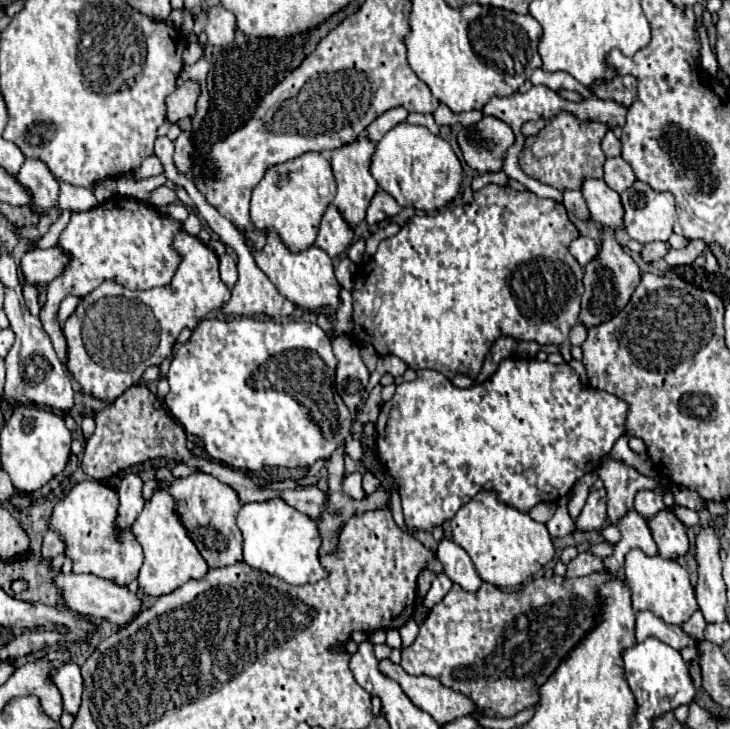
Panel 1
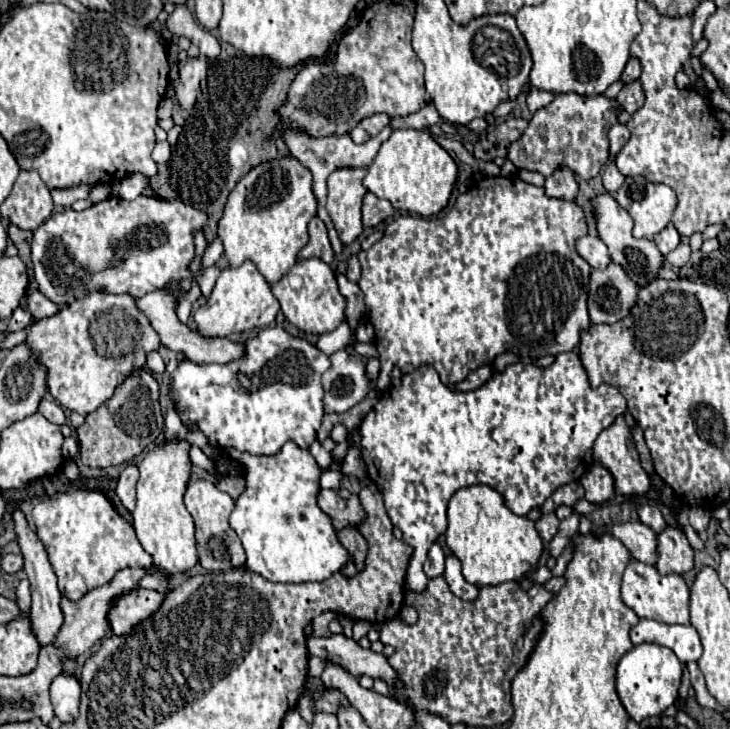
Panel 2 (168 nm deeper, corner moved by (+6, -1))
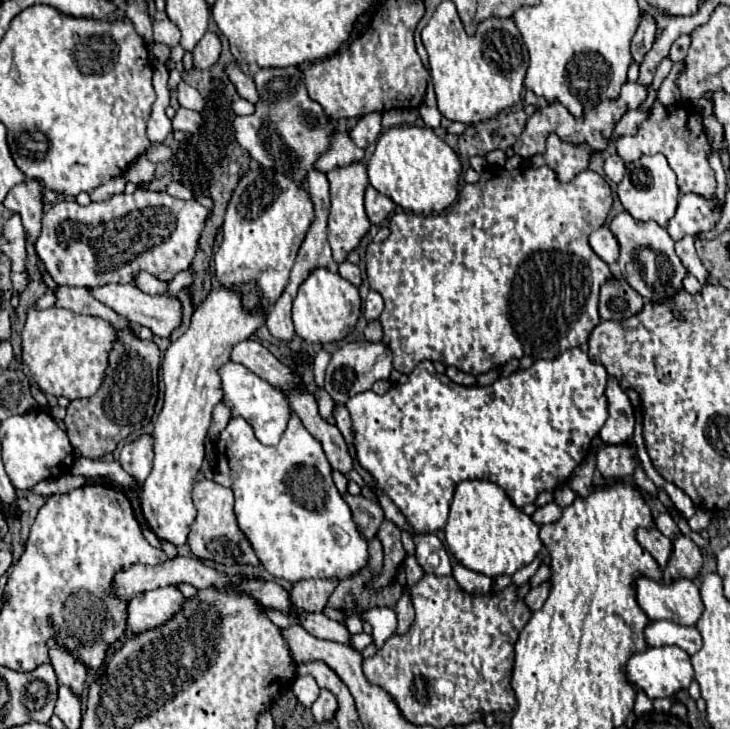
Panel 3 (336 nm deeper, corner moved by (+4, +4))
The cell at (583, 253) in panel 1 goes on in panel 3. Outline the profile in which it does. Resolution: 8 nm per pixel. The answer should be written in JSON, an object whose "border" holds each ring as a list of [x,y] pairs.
{"border":[[[602,226],[590,234],[590,246],[606,264],[612,266],[618,260],[620,244],[608,226]]]}

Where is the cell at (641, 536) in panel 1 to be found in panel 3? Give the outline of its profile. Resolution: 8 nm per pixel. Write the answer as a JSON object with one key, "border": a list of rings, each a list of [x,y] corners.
{"border":[[[642,528],[642,530],[638,530],[636,538],[656,558],[660,568],[666,568],[668,558],[672,554],[672,540],[666,538],[664,534],[660,534],[660,530],[656,530],[656,528],[652,528],[652,530]]]}

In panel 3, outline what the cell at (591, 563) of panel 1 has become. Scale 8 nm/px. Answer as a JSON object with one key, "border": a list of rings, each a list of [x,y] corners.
{"border":[[[544,582],[544,584],[538,586],[538,588],[532,588],[532,590],[526,594],[526,598],[524,598],[526,606],[528,606],[532,612],[540,610],[540,606],[542,606],[542,604],[546,602],[546,598],[548,598],[548,592],[550,592],[550,582]]]}

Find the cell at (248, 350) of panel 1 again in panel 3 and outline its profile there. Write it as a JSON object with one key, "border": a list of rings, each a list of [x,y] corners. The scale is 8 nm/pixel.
{"border":[[[228,362],[218,370],[218,374],[222,378],[224,400],[226,400],[228,408],[232,410],[232,416],[246,418],[248,424],[254,428],[254,434],[260,442],[276,444],[280,440],[280,436],[284,432],[284,426],[290,418],[290,412],[292,412],[286,396],[280,390],[276,390],[274,386],[268,386],[268,382],[264,382],[260,376],[256,376],[254,372],[250,372],[242,364]]]}

